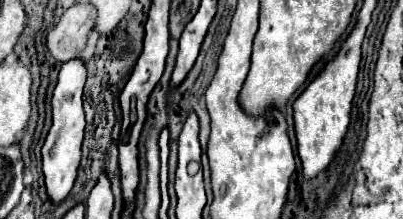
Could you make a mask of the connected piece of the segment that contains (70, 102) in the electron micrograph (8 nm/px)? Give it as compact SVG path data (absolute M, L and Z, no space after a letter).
M74 58L62 64L60 78L54 88L52 96L52 114L54 124L46 136L46 142L42 146L42 170L46 178L46 190L48 196L54 202L62 202L68 192L74 186L74 180L78 176L78 166L82 160L82 142L84 142L84 130L86 130L86 116L84 116L84 84L86 84L86 64L82 58Z

